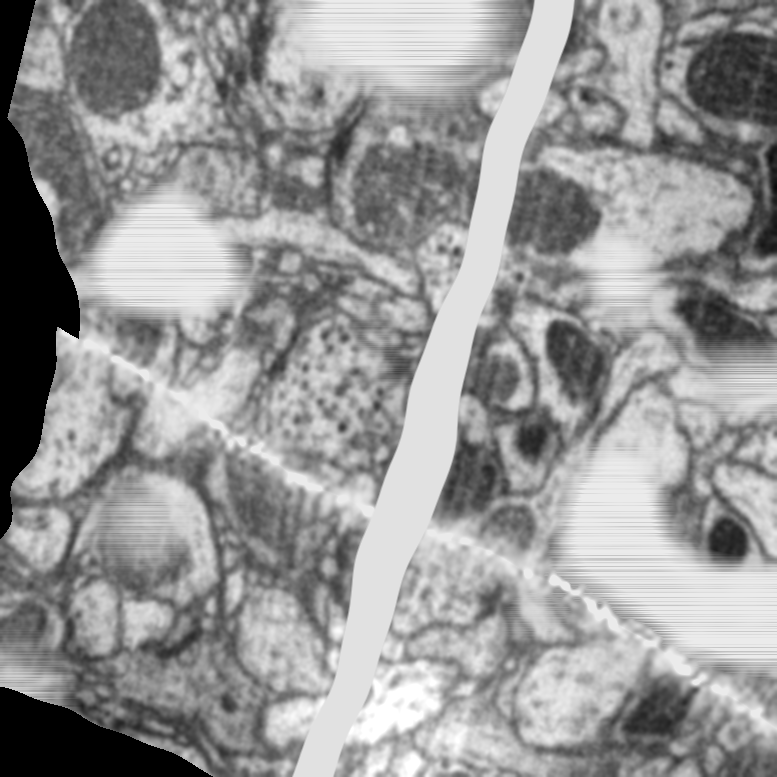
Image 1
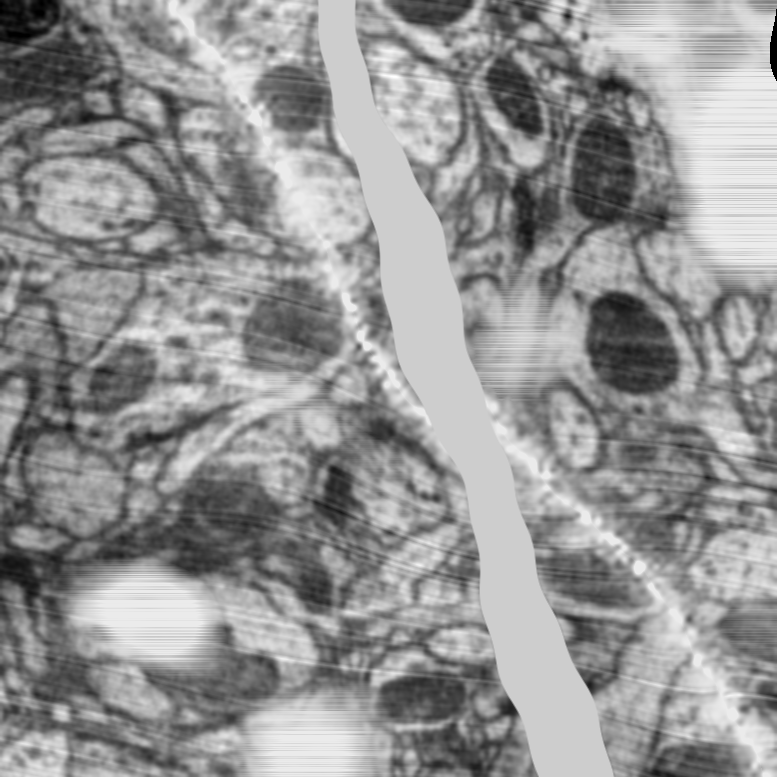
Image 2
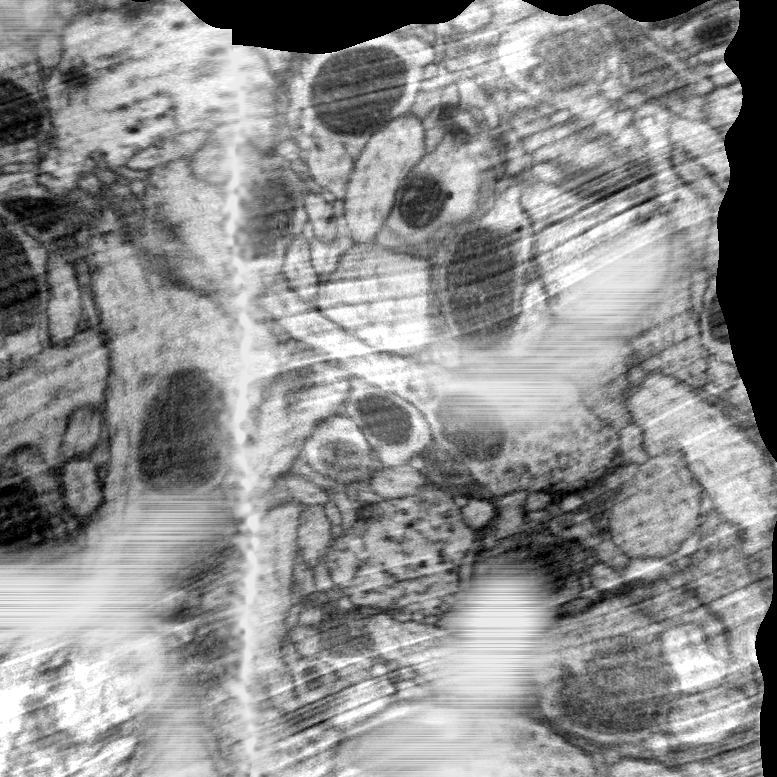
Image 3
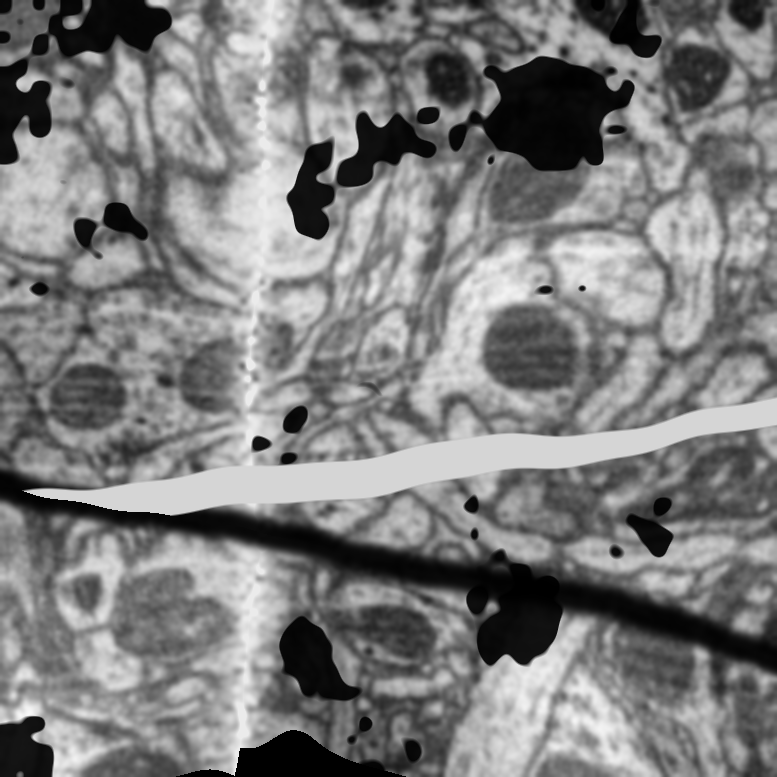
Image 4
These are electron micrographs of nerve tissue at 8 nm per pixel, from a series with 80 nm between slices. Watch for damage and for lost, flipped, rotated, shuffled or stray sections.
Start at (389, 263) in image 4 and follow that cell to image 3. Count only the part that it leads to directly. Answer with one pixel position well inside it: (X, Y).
(299, 270)

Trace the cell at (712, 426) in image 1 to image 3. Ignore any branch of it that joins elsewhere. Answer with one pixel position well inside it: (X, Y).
(323, 257)

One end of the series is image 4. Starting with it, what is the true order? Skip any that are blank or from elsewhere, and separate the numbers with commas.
4, 2, 3, 1

